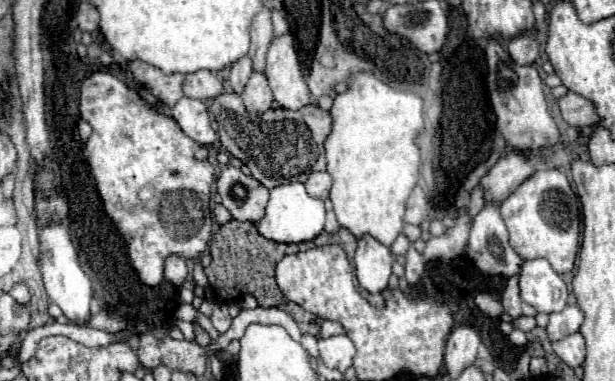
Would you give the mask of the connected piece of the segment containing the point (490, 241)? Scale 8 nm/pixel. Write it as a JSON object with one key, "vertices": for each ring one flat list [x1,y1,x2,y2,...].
{"vertices":[[486,204,480,214,474,218,472,230,470,230,470,242,468,242,468,258,476,264,476,268,484,276,498,276,498,278,510,278,520,272,522,258,514,252,514,248,508,244,508,230,504,226,504,220,500,216,500,210,496,204]]}

